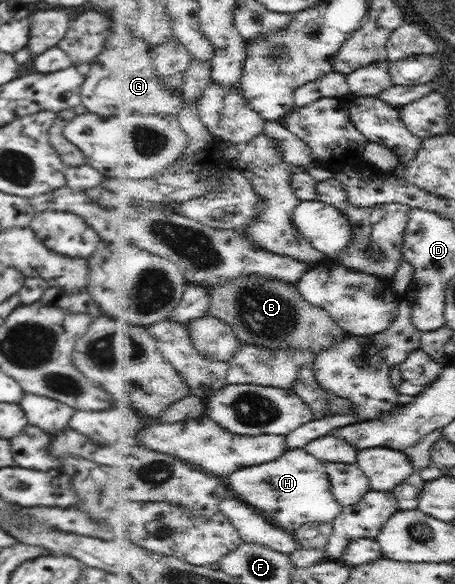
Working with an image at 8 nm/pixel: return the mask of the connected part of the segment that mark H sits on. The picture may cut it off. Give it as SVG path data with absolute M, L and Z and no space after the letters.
M290 448L274 462L252 466L230 477L232 494L244 498L266 518L294 530L310 522L333 523L344 513L344 505L335 496L326 462L309 454L306 449Z

